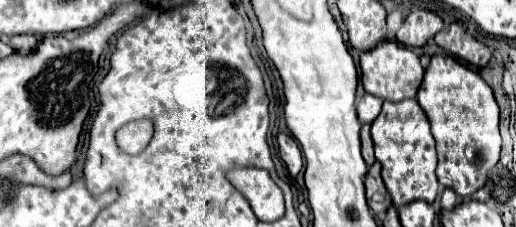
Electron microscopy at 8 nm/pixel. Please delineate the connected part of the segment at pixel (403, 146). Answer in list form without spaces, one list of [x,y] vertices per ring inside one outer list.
[[[405,99],[401,103],[385,101],[379,117],[371,123],[371,137],[375,143],[375,159],[383,165],[381,173],[393,205],[401,207],[419,199],[433,203],[439,191],[435,177],[435,139],[431,135],[429,119],[419,103],[415,99]]]

